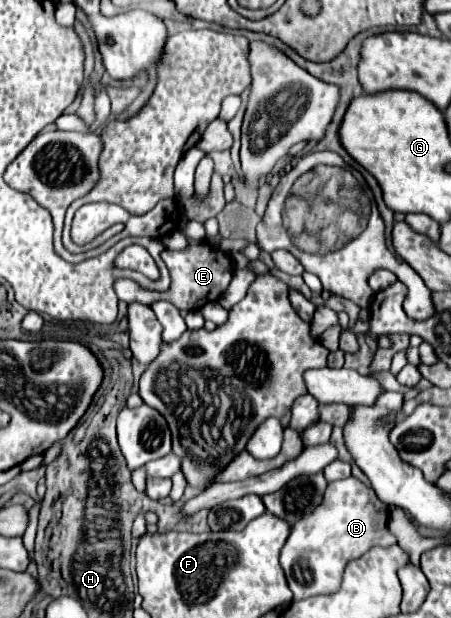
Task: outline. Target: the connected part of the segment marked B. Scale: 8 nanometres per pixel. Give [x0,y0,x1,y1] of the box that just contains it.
[279,477,395,599]

